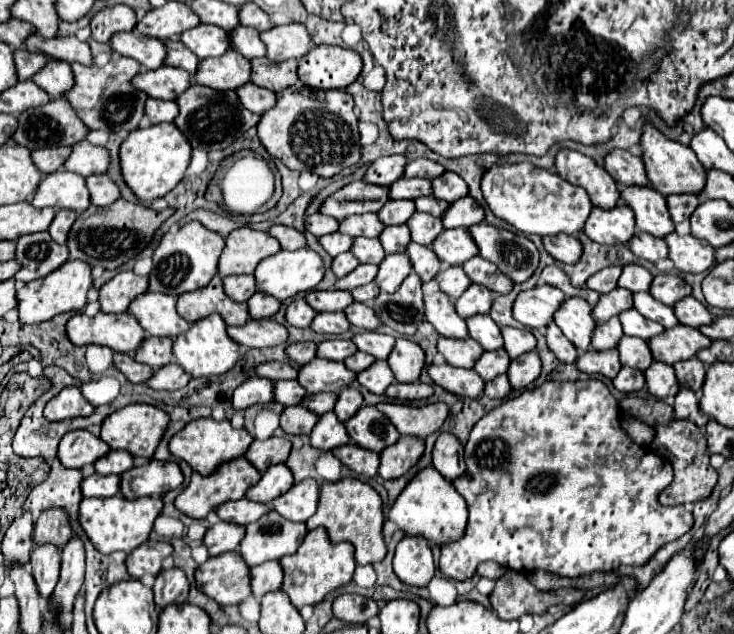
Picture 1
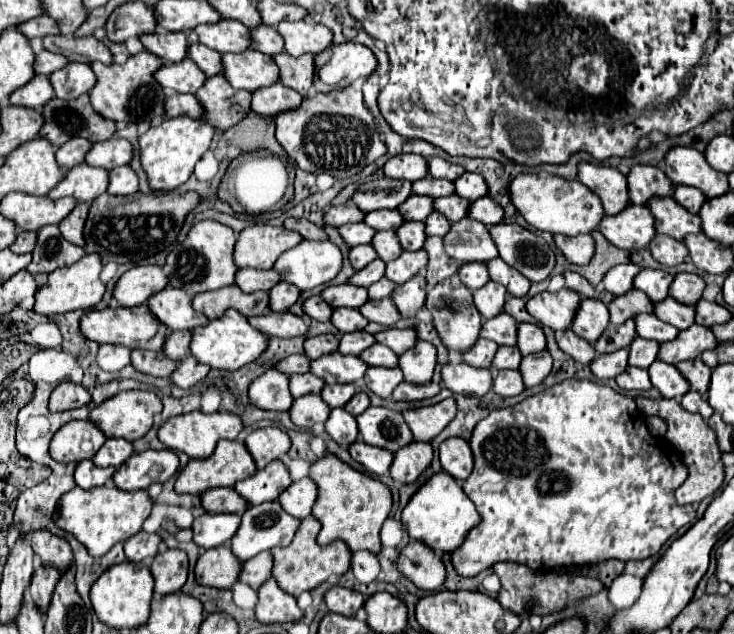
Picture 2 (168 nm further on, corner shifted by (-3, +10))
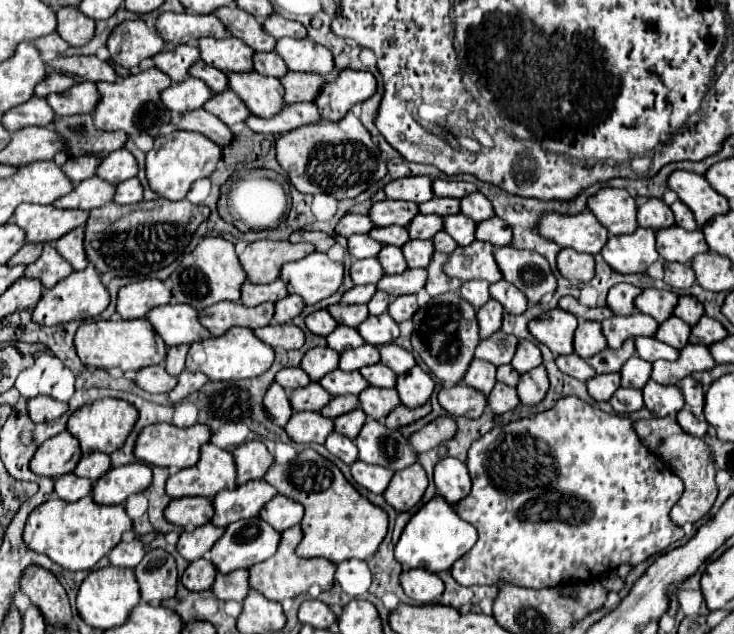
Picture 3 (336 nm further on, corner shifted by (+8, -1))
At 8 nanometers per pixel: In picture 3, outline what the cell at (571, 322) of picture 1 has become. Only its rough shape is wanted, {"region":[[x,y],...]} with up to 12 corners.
{"region":[[581,322],[575,352],[589,360],[607,348],[599,322]]}

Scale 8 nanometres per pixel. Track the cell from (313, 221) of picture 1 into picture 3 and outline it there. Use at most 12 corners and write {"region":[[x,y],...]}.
{"region":[[347,214],[337,224],[337,234],[367,234],[375,228],[369,216]]}

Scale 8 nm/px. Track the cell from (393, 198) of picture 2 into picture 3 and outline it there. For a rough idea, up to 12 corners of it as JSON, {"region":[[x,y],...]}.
{"region":[[403,200],[375,202],[377,226],[409,226],[419,206]]}

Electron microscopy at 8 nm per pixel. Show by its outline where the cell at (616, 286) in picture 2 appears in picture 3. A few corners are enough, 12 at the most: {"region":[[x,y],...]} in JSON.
{"region":[[631,284],[609,290],[607,306],[619,314],[635,312],[633,300],[643,290]]}

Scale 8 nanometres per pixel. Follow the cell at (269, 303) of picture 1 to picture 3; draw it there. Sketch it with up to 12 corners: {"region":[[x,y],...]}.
{"region":[[297,294],[275,304],[273,320],[279,324],[291,322],[305,308]]}

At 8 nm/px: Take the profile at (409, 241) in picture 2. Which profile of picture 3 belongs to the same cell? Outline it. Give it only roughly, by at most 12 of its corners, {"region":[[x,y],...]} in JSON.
{"region":[[409,240],[403,248],[409,268],[427,268],[433,240]]}

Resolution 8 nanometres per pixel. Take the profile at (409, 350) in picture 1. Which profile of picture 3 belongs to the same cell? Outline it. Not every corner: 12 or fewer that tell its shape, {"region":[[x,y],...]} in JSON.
{"region":[[419,366],[397,378],[397,392],[407,408],[423,406],[435,380]]}

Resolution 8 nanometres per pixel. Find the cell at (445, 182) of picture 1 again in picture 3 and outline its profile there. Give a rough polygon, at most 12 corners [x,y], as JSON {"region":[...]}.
{"region":[[481,192],[461,198],[461,212],[475,222],[495,216]]}

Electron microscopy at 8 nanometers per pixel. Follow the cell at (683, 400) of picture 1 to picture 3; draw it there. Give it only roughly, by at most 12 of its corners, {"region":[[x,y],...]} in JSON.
{"region":[[689,408],[677,414],[677,422],[691,436],[703,438],[709,428],[705,418],[699,420]]}

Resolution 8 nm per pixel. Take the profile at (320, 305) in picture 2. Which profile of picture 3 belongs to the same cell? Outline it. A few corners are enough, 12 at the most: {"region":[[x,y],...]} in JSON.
{"region":[[317,310],[305,324],[317,336],[329,336],[337,322],[327,310]]}

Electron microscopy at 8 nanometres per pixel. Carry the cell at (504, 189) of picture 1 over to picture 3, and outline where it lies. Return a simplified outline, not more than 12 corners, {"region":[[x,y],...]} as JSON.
{"region":[[589,210],[541,216],[541,236],[599,254],[607,228]]}

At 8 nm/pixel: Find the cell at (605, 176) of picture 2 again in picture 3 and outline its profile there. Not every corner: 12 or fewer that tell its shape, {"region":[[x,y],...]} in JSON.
{"region":[[601,188],[589,210],[613,234],[633,234],[637,200]]}

